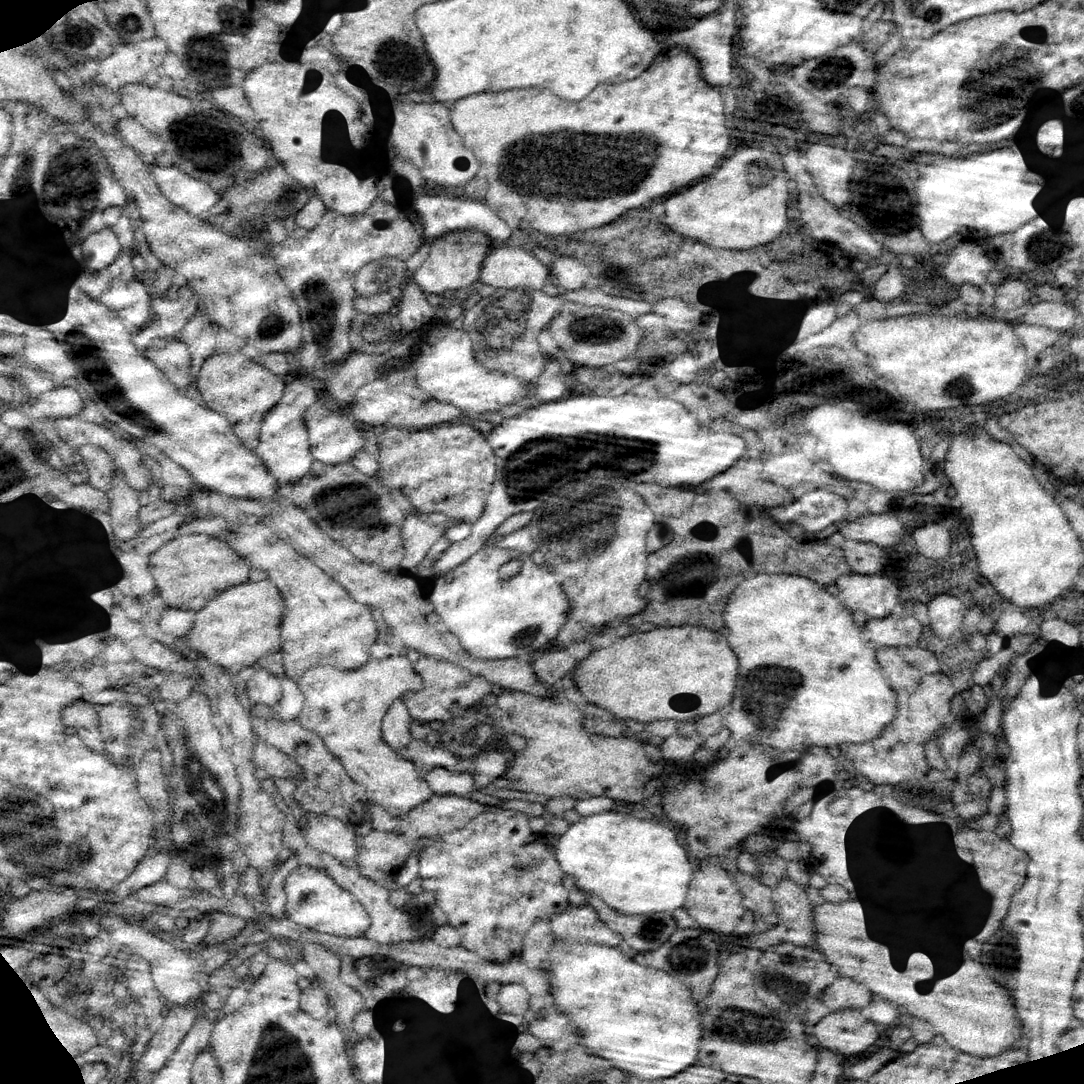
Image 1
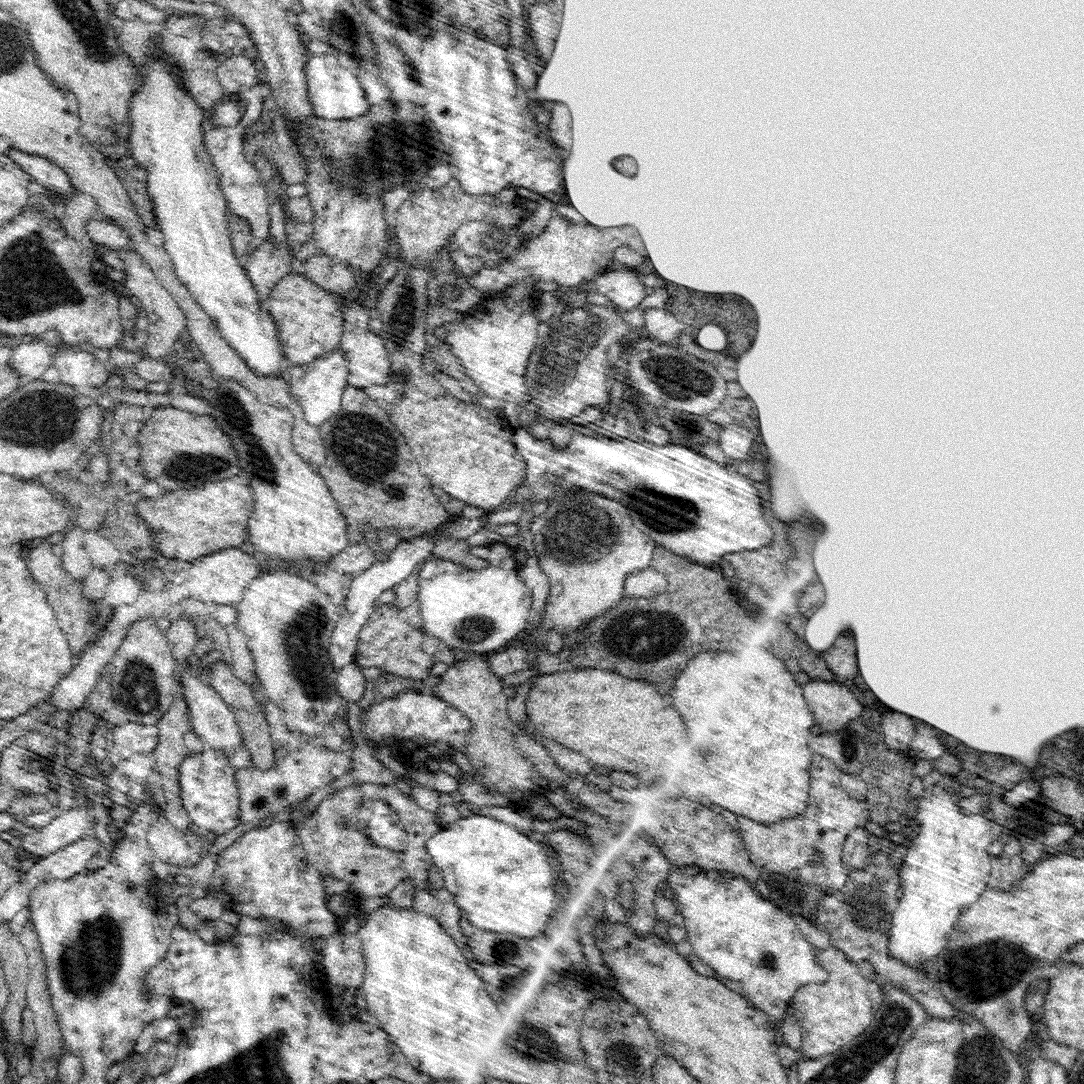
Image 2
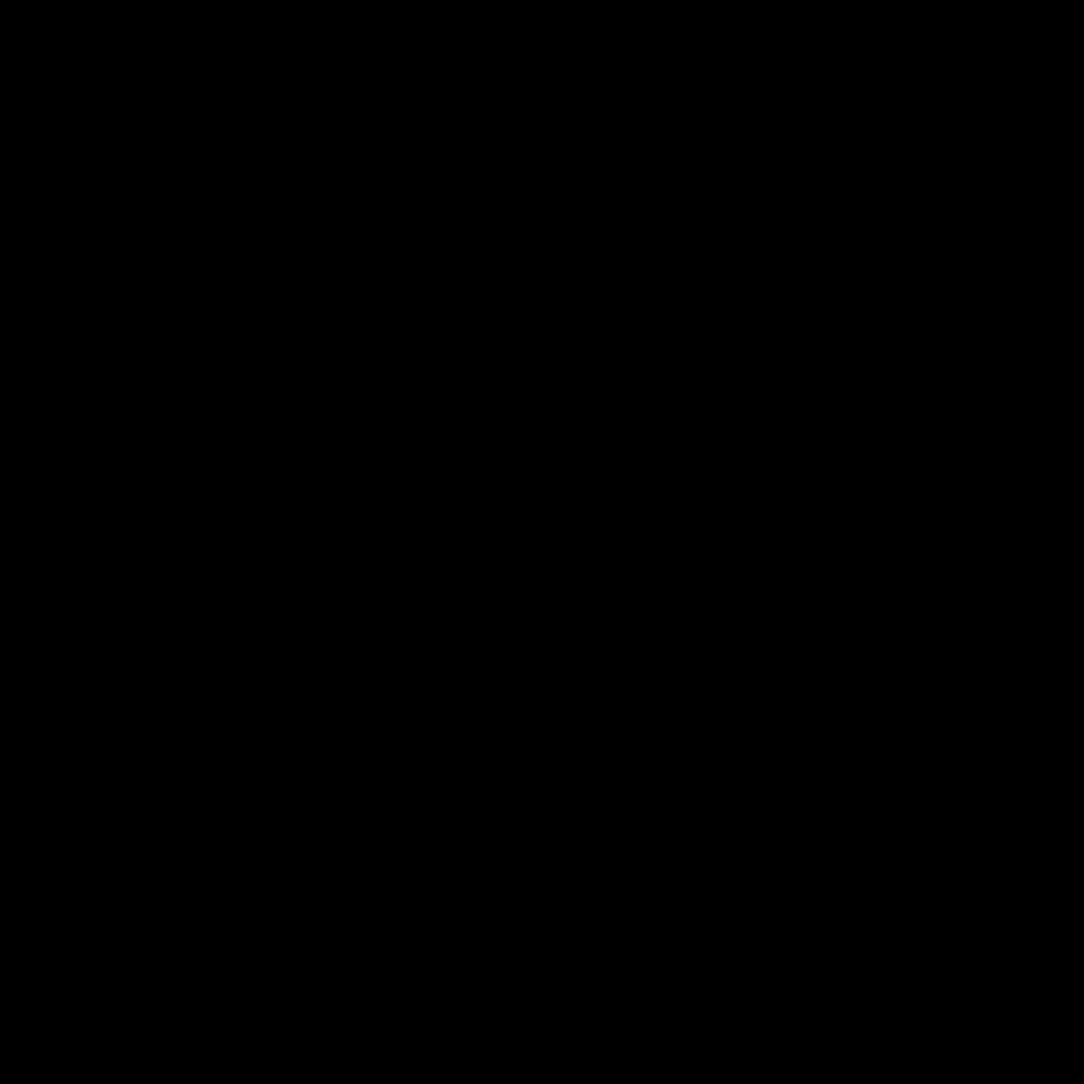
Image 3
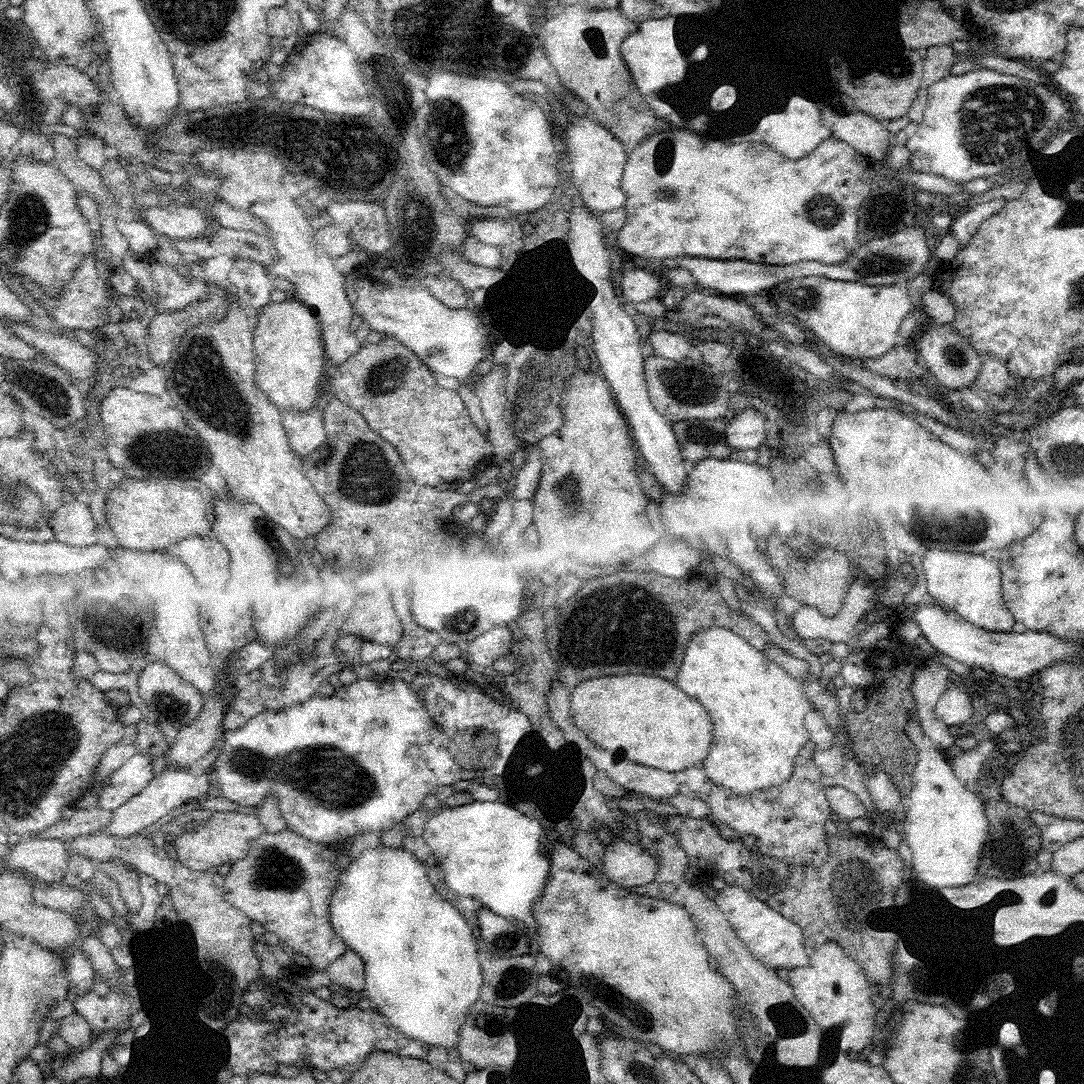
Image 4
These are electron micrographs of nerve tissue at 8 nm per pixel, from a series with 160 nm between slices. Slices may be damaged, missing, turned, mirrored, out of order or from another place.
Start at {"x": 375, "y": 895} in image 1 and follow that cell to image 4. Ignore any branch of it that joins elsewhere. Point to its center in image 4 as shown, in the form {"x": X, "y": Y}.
{"x": 285, "y": 883}

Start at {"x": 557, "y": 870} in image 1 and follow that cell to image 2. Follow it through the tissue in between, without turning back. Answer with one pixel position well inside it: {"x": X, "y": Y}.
{"x": 338, "y": 851}

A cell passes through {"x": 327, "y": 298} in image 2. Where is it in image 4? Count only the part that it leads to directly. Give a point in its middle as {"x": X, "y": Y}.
{"x": 290, "y": 354}

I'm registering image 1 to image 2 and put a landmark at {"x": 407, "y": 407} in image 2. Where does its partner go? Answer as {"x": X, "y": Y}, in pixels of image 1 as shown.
{"x": 368, "y": 457}

